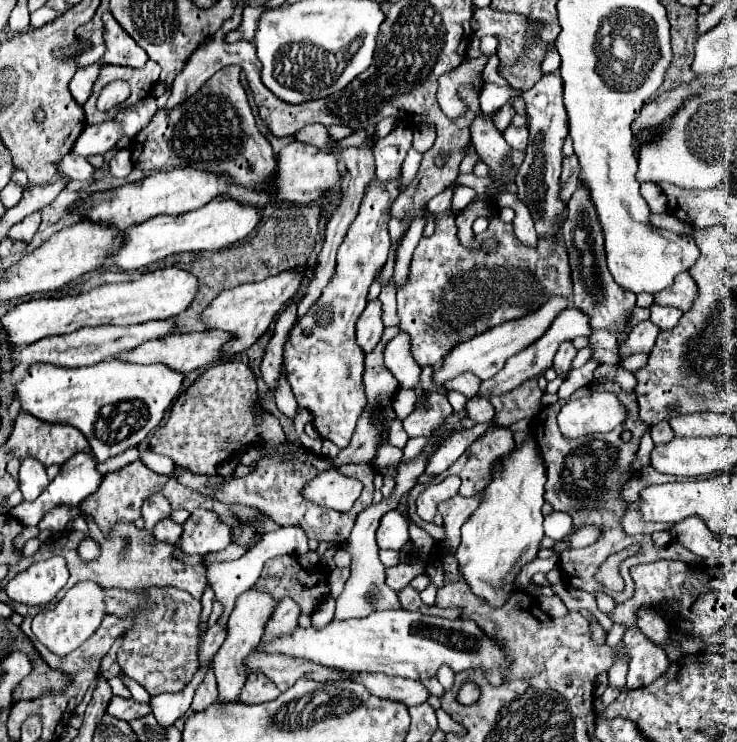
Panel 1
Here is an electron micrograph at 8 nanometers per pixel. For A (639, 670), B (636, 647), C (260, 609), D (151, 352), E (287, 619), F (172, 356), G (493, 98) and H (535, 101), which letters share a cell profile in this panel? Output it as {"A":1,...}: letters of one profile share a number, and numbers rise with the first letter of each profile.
{"A":1,"B":1,"C":2,"D":3,"E":4,"F":3,"G":5,"H":6}

